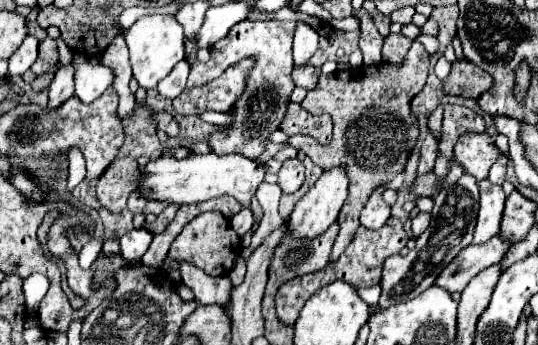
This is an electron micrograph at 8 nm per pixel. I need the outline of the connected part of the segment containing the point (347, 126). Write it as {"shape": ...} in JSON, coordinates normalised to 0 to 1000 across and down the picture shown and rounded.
{"shape":[[[770,119],[755,177],[743,194],[729,194],[721,183],[691,188],[691,194],[662,194],[639,200],[613,217],[595,217],[591,246],[572,264],[561,310],[580,333],[610,328],[621,351],[621,391],[610,420],[587,414],[572,391],[546,391],[539,397],[539,420],[569,438],[569,449],[584,467],[584,478],[606,490],[617,484],[643,484],[651,536],[647,571],[632,606],[628,652],[632,675],[617,716],[613,751],[621,757],[639,733],[651,710],[662,658],[669,658],[669,612],[680,594],[684,571],[703,548],[721,536],[740,501],[751,496],[758,455],[777,409],[777,345],[762,322],[762,293],[781,270],[792,241],[799,194],[799,159],[784,136],[784,125]]]}

